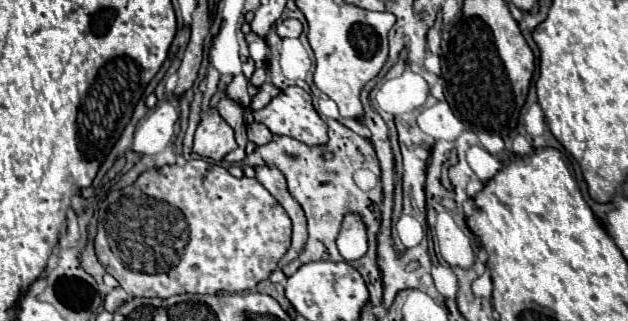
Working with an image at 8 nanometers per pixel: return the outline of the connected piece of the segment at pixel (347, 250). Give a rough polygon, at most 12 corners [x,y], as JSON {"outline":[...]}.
{"outline":[[360,214],[344,216],[336,246],[346,262],[366,254]]}

